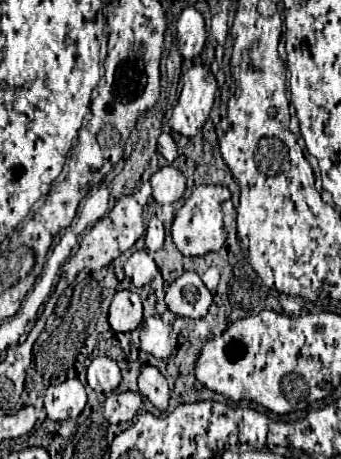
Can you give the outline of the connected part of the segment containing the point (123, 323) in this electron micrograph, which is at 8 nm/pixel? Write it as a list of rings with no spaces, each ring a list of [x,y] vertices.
[[[117,291],[109,307],[109,323],[113,331],[133,331],[143,319],[141,297],[131,291]]]

